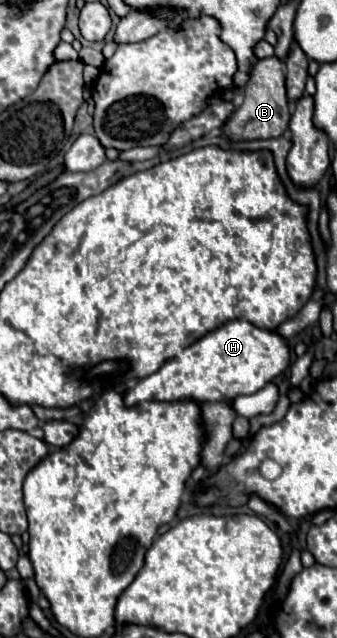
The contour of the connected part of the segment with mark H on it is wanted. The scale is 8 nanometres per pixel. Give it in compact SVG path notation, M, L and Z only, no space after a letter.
M231 320L199 338L199 342L187 346L187 350L179 352L175 358L167 360L155 374L141 378L123 394L123 404L135 406L143 400L195 400L199 404L231 402L241 394L255 394L287 368L289 348L279 334L257 328L247 320Z

